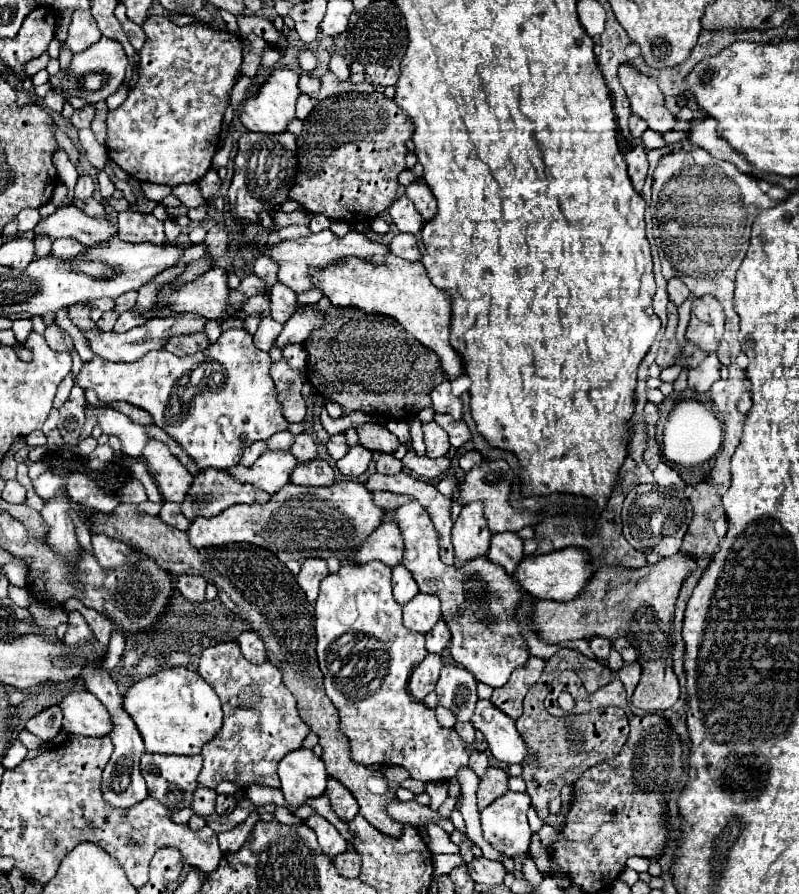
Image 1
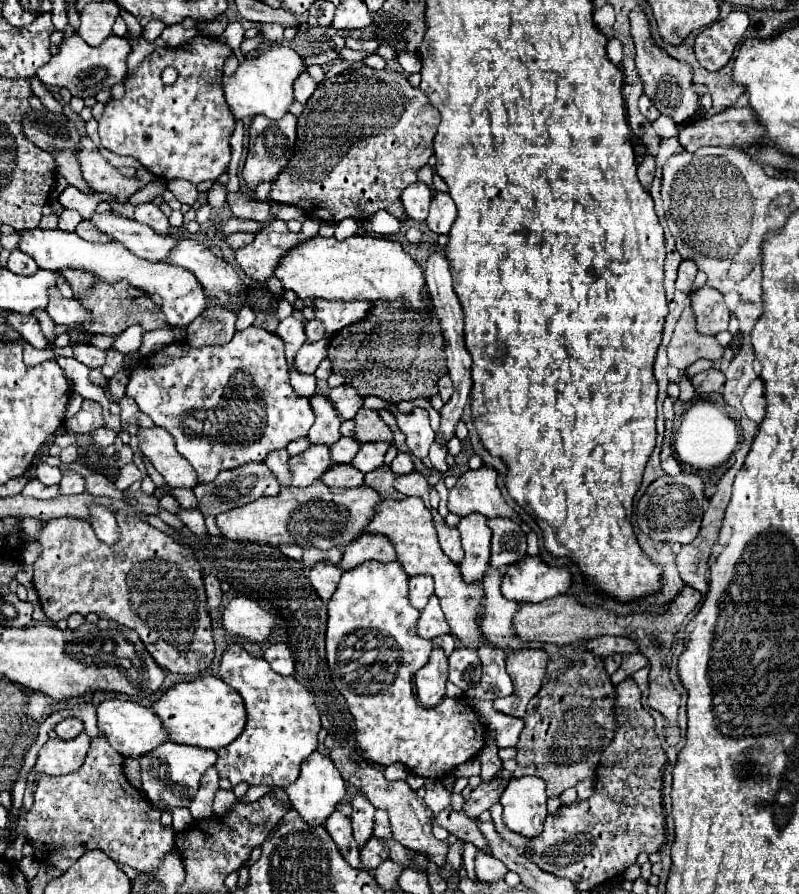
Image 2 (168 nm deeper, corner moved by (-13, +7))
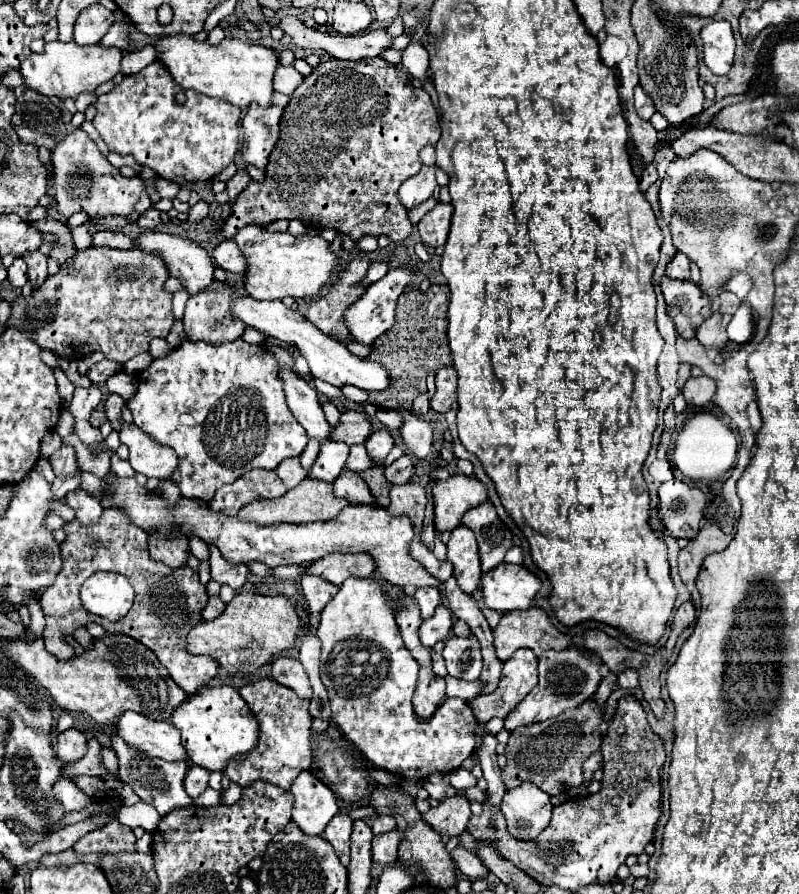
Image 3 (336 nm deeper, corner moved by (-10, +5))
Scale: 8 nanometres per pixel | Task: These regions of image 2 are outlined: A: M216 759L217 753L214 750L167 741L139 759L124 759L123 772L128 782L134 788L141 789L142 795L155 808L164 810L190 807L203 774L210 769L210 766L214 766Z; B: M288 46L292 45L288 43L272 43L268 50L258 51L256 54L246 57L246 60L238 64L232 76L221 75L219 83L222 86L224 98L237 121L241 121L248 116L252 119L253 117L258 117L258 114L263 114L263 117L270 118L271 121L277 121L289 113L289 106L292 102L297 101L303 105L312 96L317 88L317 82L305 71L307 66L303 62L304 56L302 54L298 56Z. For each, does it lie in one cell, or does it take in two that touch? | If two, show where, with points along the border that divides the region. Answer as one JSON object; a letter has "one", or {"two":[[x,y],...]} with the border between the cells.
{"A":{"two":[[139,759],[138,775],[141,788]]},"B":{"two":[[304,71],[297,77],[292,87],[295,100]]}}

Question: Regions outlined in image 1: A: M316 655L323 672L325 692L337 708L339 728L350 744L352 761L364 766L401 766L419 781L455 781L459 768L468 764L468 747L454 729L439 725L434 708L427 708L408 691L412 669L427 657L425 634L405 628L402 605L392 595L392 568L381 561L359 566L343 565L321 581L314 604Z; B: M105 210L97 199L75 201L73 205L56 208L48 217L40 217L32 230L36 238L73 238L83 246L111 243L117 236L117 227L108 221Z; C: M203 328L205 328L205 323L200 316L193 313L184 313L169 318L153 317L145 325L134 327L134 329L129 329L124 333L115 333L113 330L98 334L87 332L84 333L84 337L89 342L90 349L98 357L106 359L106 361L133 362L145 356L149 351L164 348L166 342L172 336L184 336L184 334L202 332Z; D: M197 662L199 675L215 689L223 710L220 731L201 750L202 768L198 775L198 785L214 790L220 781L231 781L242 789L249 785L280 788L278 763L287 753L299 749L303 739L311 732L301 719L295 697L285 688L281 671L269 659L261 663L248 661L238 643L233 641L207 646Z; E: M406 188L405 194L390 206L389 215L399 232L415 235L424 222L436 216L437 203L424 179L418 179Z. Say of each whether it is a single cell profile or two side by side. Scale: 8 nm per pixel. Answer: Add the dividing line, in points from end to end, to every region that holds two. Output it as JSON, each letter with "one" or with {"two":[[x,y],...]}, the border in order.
{"A":"one","B":{"two":[[73,204],[89,216],[103,217],[107,220]]},"C":"one","D":"one","E":{"two":[[403,194],[414,204],[416,211],[424,221]]}}

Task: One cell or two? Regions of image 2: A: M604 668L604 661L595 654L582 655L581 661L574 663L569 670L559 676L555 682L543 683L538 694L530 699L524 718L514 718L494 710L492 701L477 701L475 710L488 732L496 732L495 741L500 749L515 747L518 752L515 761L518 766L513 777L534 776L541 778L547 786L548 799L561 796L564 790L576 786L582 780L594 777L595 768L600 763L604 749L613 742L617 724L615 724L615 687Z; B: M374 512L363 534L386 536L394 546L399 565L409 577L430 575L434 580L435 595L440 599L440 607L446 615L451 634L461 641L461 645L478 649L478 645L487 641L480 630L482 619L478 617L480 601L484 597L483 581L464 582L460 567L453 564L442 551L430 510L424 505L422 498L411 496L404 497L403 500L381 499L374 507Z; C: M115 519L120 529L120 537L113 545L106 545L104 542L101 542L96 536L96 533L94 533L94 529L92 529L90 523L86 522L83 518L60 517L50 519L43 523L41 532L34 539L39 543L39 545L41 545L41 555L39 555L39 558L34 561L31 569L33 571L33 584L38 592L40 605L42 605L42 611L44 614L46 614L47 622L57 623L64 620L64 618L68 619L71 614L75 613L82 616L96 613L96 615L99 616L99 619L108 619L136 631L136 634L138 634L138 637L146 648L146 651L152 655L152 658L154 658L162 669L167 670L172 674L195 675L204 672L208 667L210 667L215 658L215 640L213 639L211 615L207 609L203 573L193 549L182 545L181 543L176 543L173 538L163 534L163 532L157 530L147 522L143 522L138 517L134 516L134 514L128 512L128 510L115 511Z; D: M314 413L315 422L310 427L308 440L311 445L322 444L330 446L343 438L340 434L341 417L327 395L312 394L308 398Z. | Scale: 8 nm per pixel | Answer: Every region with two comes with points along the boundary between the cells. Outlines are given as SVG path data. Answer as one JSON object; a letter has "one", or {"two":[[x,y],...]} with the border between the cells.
{"A":{"two":[[523,719],[523,727],[515,747]]},"B":"one","C":"one","D":"one"}

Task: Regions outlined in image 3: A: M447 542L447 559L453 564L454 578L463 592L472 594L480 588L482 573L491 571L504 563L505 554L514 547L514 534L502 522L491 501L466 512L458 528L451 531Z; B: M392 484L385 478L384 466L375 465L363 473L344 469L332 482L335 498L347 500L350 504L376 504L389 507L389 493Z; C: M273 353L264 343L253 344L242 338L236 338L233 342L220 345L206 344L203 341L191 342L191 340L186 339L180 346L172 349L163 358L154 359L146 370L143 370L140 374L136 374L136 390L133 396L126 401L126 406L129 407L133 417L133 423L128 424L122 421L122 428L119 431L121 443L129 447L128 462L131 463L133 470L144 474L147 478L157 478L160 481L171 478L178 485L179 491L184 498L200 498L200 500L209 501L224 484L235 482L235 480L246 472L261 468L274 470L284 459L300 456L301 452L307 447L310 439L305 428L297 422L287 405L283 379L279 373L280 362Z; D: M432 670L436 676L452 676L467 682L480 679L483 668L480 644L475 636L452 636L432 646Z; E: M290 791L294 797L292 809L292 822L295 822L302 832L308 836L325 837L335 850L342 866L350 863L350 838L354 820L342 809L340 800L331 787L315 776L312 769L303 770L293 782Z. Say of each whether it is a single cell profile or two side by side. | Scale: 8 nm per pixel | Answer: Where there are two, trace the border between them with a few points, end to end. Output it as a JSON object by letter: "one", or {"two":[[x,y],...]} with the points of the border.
{"A":{"two":[[460,525],[467,526],[475,536],[482,572]]},"B":{"two":[[360,473],[360,477],[366,484],[375,503]]},"C":{"two":[[133,423],[153,438],[168,445],[175,453],[178,461],[171,478]]},"D":{"two":[[444,641],[441,653],[448,674]]},"E":{"two":[[341,808],[326,824],[322,835]]}}

